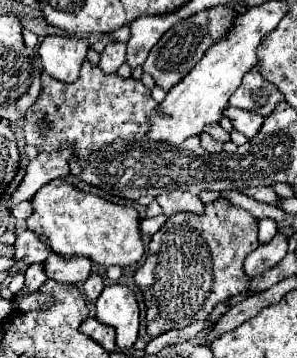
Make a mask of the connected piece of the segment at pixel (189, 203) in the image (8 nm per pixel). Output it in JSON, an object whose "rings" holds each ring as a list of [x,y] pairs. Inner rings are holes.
{"rings":[[[180,189],[170,191],[168,195],[160,195],[160,197],[156,197],[156,201],[162,205],[164,215],[168,215],[168,217],[182,213],[182,211],[196,213],[196,215],[202,215],[202,211],[204,211],[204,203],[196,195],[190,195],[188,191],[180,191]]]}

